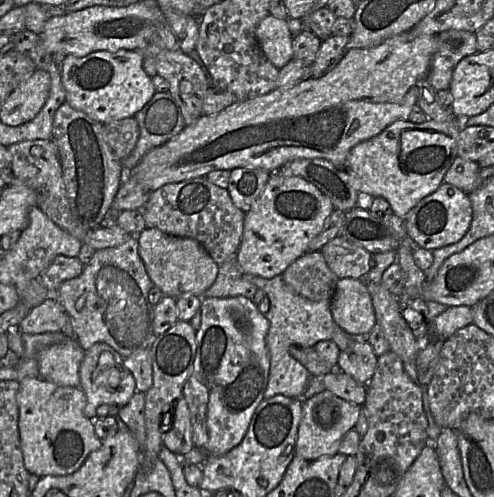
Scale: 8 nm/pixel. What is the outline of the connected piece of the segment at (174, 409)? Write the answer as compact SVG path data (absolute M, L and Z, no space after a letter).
M181 397L174 401L164 419L162 418L162 422L163 420L165 421L165 428L168 428L168 430L162 433L162 445L177 456L183 456L190 452L194 448L194 444L192 440L191 415L186 400Z

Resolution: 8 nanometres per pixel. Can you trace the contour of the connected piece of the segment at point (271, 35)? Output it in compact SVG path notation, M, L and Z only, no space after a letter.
M269 14L260 21L255 35L266 58L279 70L293 58L293 36L288 20Z

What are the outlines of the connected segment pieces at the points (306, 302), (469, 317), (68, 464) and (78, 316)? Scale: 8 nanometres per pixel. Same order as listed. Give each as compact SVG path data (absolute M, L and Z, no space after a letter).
M244 274L245 279L262 290L270 301L270 308L264 315L269 322L266 344L269 353L270 371L264 398L283 395L290 398L303 399L307 386L313 377L299 361L289 354L291 345L313 348L322 340L332 339L334 325L328 301L312 301L294 292L283 281L282 275L266 279Z
M448 306L445 311L428 322L428 335L445 341L457 330L473 323L473 310L469 306Z
M25 377L19 381L16 400L23 462L30 474L39 477L72 474L91 452L101 447L102 440L95 434L93 421L84 414L86 396L81 387L60 386L41 377Z
M130 237L116 247L97 250L76 278L64 281L56 292L56 299L65 308L77 342L83 350L89 350L95 343L105 343L123 358L150 348L155 339L154 306L149 300L149 291L154 286L139 255L137 237Z

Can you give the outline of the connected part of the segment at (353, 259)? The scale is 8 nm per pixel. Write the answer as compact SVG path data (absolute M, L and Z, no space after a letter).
M340 235L327 242L320 252L339 279L361 279L372 266L371 253Z

